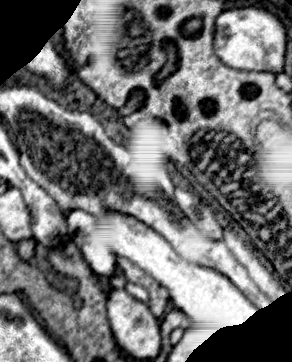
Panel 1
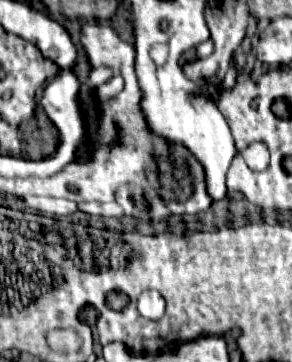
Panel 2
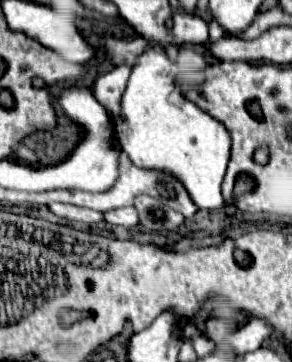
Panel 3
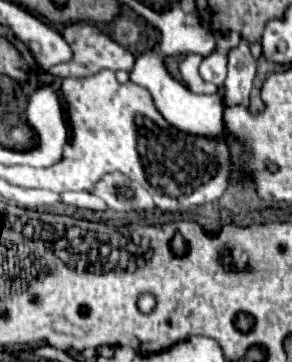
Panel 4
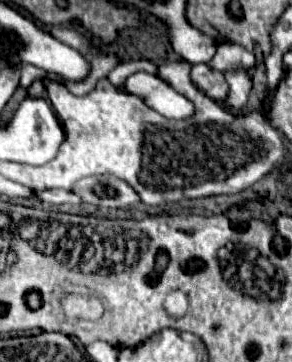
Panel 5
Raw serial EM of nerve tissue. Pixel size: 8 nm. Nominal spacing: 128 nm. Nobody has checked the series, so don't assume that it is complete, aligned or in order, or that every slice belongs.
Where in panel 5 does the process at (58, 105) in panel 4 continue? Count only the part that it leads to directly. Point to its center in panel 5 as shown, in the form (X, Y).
(34, 137)

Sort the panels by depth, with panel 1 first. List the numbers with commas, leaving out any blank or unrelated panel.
1, 5, 4, 2, 3

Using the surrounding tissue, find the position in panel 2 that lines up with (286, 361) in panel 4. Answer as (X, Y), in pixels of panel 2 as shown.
(286, 361)

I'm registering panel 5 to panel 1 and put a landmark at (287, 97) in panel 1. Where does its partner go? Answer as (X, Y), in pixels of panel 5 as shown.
(95, 337)

